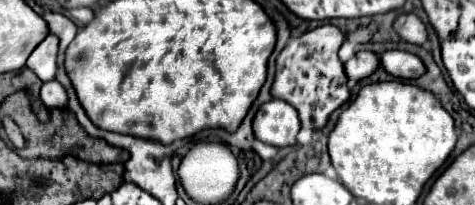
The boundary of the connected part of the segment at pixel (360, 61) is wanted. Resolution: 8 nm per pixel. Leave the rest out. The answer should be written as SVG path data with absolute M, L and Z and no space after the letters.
M360 51L348 63L344 63L344 67L348 67L350 79L360 81L360 79L370 77L380 67L380 57L372 51Z

